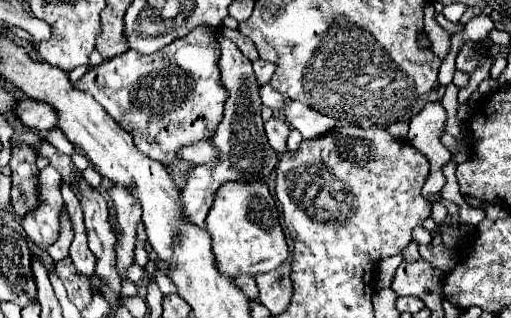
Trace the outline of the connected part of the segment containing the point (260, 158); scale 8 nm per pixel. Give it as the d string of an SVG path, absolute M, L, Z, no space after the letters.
M216 34L216 40L220 44L222 56L220 56L220 74L222 82L228 90L228 100L224 104L224 118L216 128L214 138L210 140L218 150L220 150L220 162L218 164L204 164L196 166L190 172L188 182L182 188L182 204L186 218L192 224L198 224L204 228L204 218L210 210L212 196L220 188L220 184L230 182L230 180L246 180L246 182L262 182L270 176L270 172L278 164L278 154L268 146L266 132L264 132L264 122L260 116L262 110L262 100L260 100L260 84L254 76L252 62L238 50L238 46L224 38L222 34Z

